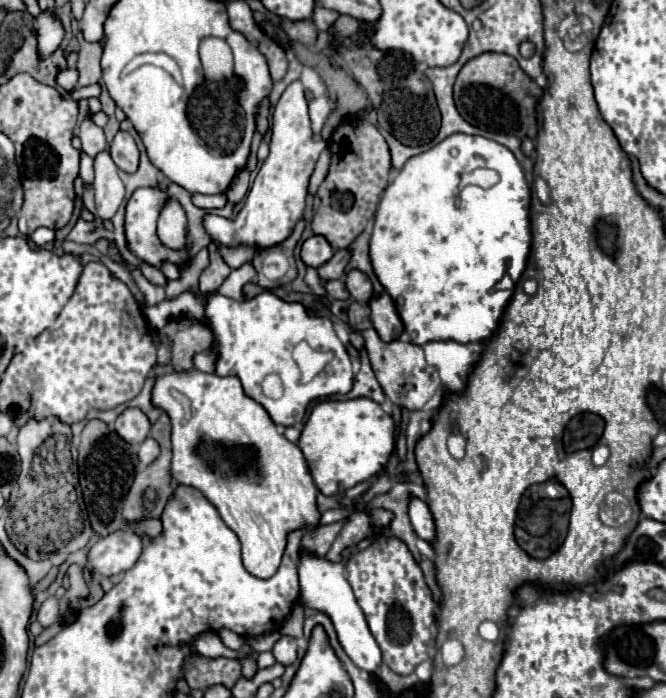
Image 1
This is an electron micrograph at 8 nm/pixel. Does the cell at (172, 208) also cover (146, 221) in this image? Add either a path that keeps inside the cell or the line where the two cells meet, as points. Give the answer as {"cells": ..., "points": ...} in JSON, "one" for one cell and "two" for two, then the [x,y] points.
{"cells":"two","points":[[170,198],[160,211],[157,220],[158,240],[168,249],[180,250],[185,248]]}

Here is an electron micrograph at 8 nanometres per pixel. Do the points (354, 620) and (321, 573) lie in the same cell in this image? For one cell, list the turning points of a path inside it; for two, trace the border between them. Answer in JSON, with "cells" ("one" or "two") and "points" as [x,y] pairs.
{"cells":"one","points":[[322,582]]}

